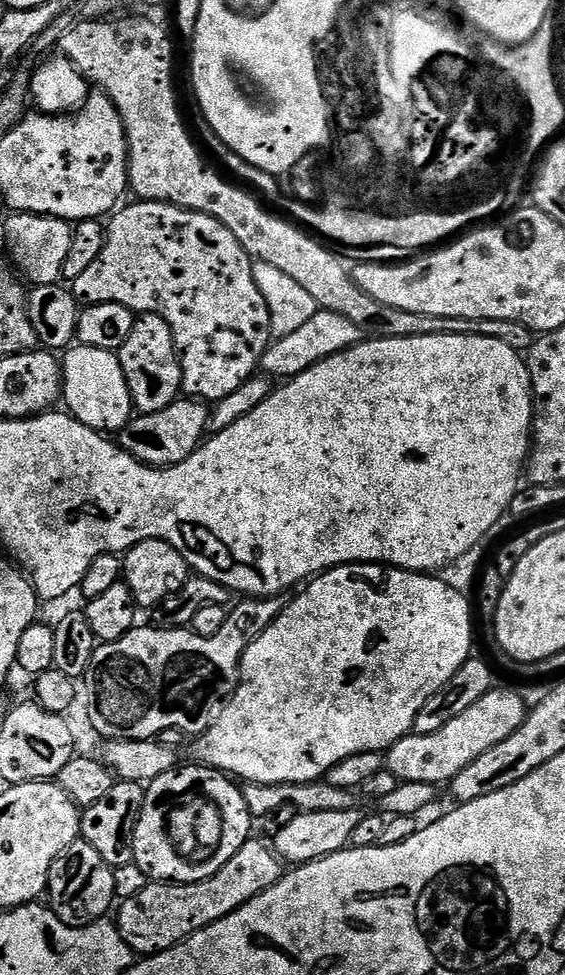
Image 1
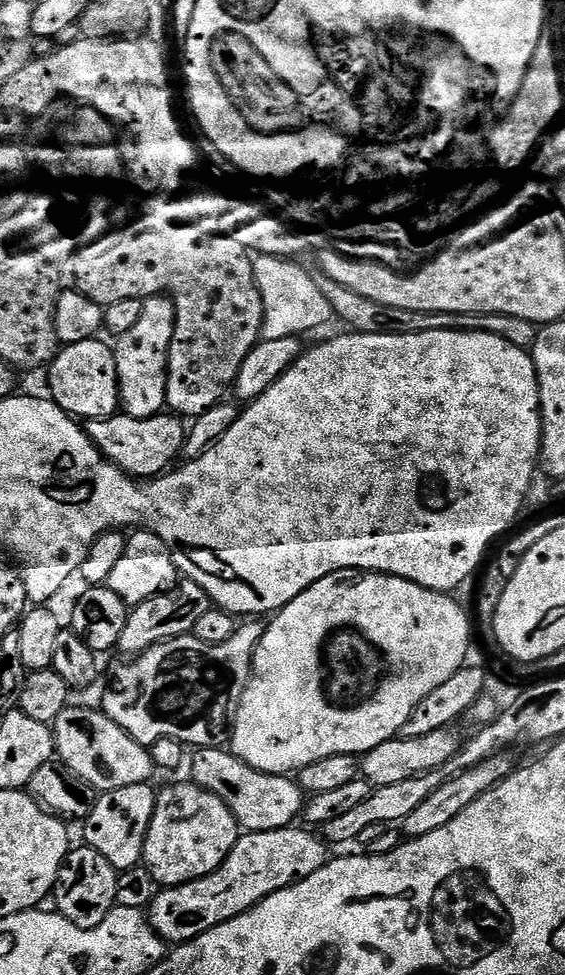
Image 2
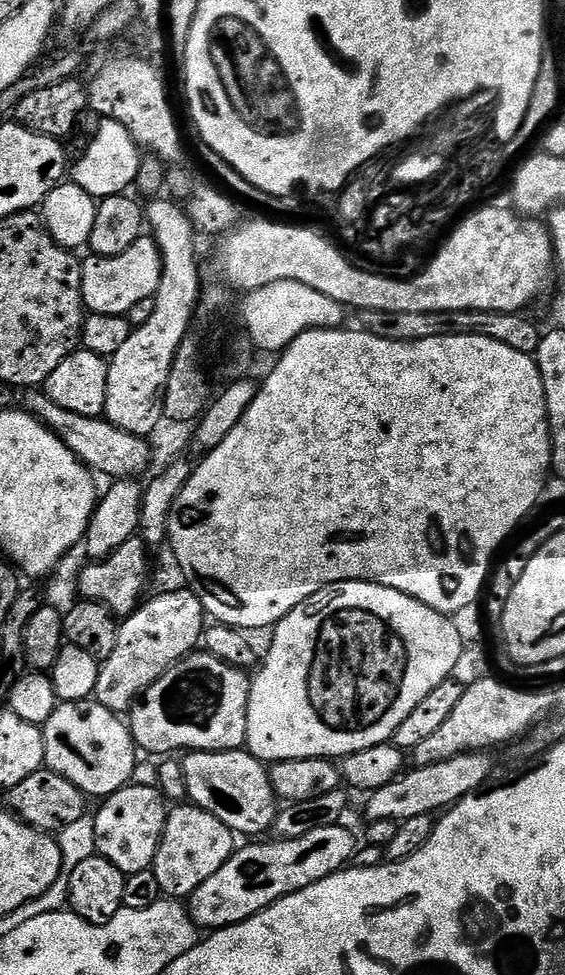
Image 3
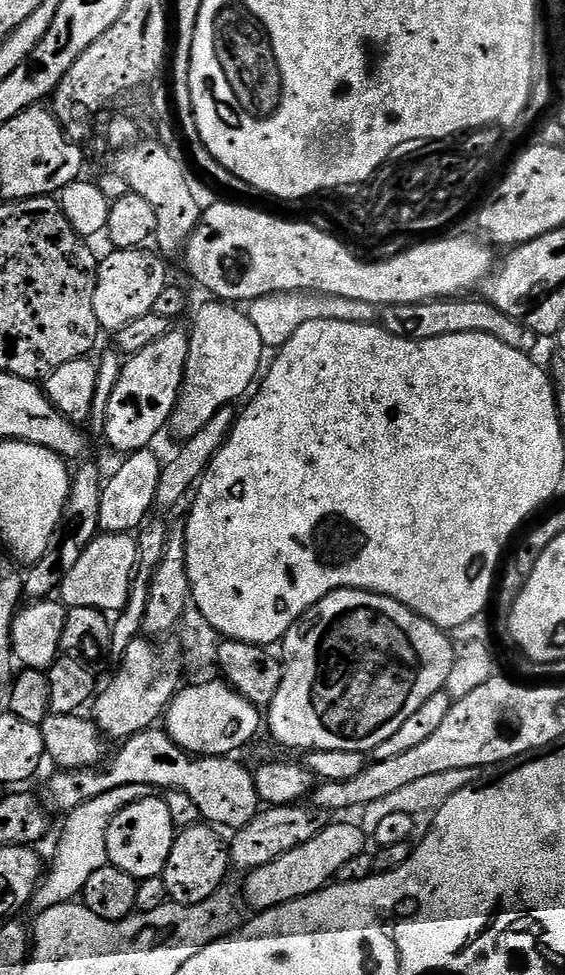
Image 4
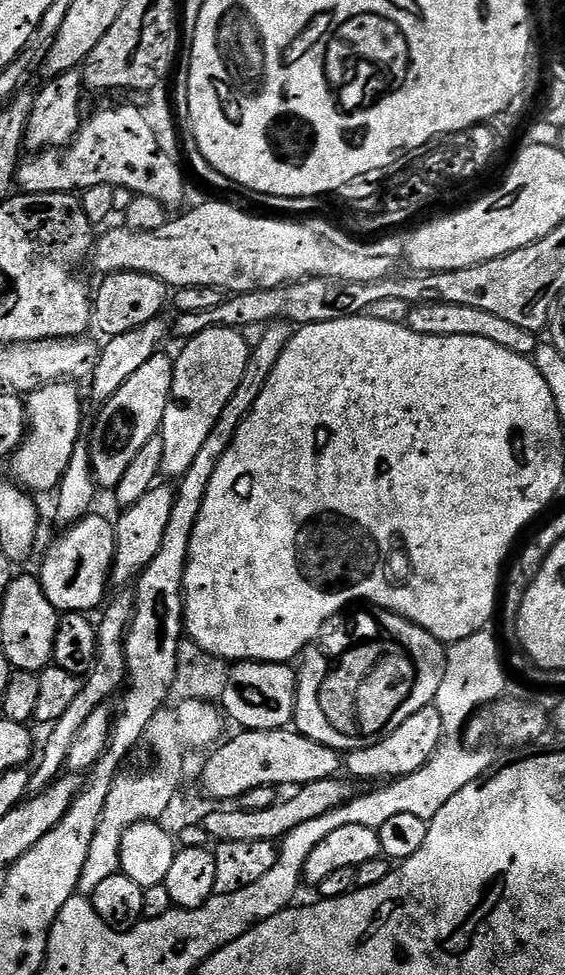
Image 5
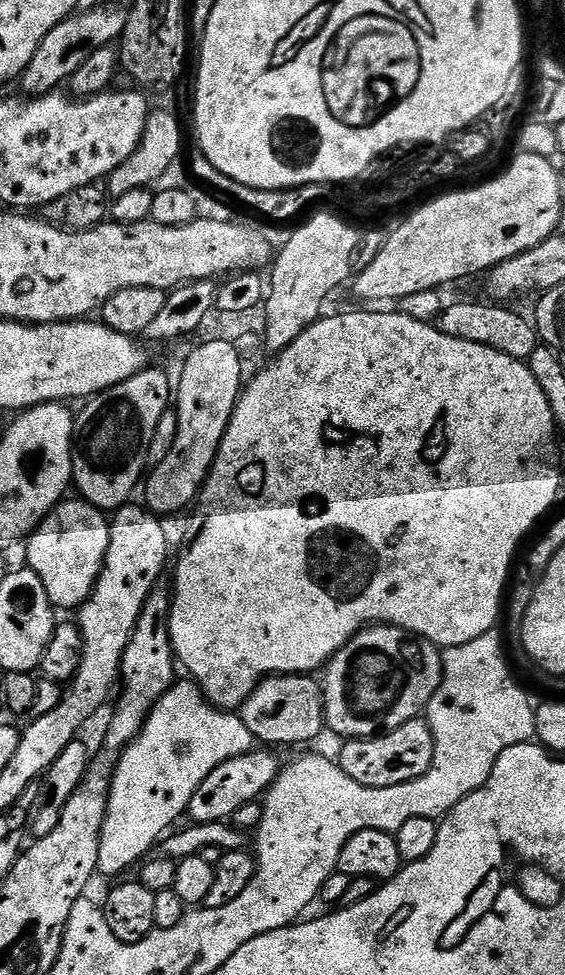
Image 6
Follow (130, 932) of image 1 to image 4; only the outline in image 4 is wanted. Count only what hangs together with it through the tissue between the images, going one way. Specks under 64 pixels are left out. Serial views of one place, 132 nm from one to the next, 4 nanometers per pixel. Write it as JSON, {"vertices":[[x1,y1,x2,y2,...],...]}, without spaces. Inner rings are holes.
{"vertices":[[329,823,328,828,318,834,318,838,310,838,310,842,302,842,302,846,282,854,282,858,276,858,274,862,258,866,258,870,247,873,243,877,245,902,256,908,252,910,267,910,314,894,333,883,346,862,366,852,365,829,359,823,356,824]]}

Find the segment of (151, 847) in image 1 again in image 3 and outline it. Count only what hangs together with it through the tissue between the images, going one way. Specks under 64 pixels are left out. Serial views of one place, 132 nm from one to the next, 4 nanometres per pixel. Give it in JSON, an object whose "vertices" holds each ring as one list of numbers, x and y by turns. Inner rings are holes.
{"vertices":[[191,802,173,807,162,834,162,842,156,851,152,871,158,878,161,893,168,898,187,898,192,895,206,878,218,874,222,866,232,857,238,847,238,836,228,829,214,814,197,808],[237,840,237,841,236,841]]}

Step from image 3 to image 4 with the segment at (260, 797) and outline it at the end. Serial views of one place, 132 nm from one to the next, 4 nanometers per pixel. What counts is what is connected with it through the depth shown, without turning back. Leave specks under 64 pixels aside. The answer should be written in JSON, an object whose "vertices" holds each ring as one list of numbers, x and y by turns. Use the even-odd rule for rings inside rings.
{"vertices":[[156,726,134,734,117,748,120,749,113,754,112,761,110,756,103,766,57,771,57,776,50,777,44,789,39,789,41,804,49,813,67,814,107,792,136,790,139,784,145,784,148,790,164,788,190,794,201,817,209,825,221,829,235,830,246,826,261,811,254,775,247,772,236,758,190,758,189,753,168,737,167,731]]}

